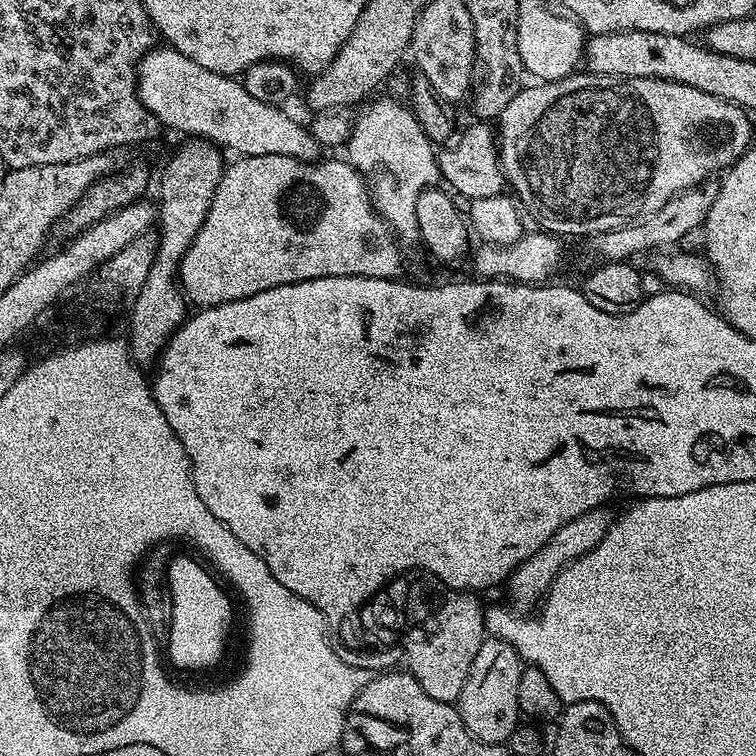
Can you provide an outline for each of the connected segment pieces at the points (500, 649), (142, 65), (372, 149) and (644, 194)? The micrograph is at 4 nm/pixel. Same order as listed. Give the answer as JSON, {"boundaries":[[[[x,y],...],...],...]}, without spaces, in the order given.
{"boundaries":[[[[485,639],[484,645],[474,654],[470,674],[466,674],[466,686],[458,701],[460,717],[478,738],[487,744],[504,744],[508,742],[515,729],[521,723],[522,713],[518,702],[518,682],[522,671],[520,656],[505,640]]],[[[163,47],[149,48],[140,60],[136,69],[136,89],[142,106],[146,106],[165,129],[185,132],[183,135],[188,138],[211,140],[240,156],[278,154],[298,158],[307,164],[321,159],[322,145],[316,141],[307,123],[299,124],[283,107],[250,98],[239,79],[219,76],[186,58],[177,48]]],[[[388,96],[376,99],[369,99],[359,109],[360,117],[352,120],[352,132],[346,141],[346,159],[363,176],[372,205],[393,233],[401,241],[416,242],[420,239],[418,198],[442,180],[438,152],[432,149],[434,141],[424,133],[407,103],[399,104]]],[[[573,74],[564,80],[533,83],[533,88],[521,87],[520,93],[510,101],[510,106],[502,110],[498,118],[498,147],[500,149],[500,165],[504,168],[507,187],[518,197],[525,209],[532,211],[539,227],[561,238],[567,236],[585,236],[591,238],[601,232],[609,232],[633,222],[643,221],[644,217],[654,214],[654,210],[662,210],[670,198],[679,192],[685,192],[713,179],[723,173],[742,158],[746,149],[754,143],[752,124],[749,113],[729,100],[714,98],[714,94],[706,94],[702,90],[694,90],[689,84],[679,84],[673,80],[657,80],[656,78],[626,78],[625,76],[597,76],[595,74]]]]}

